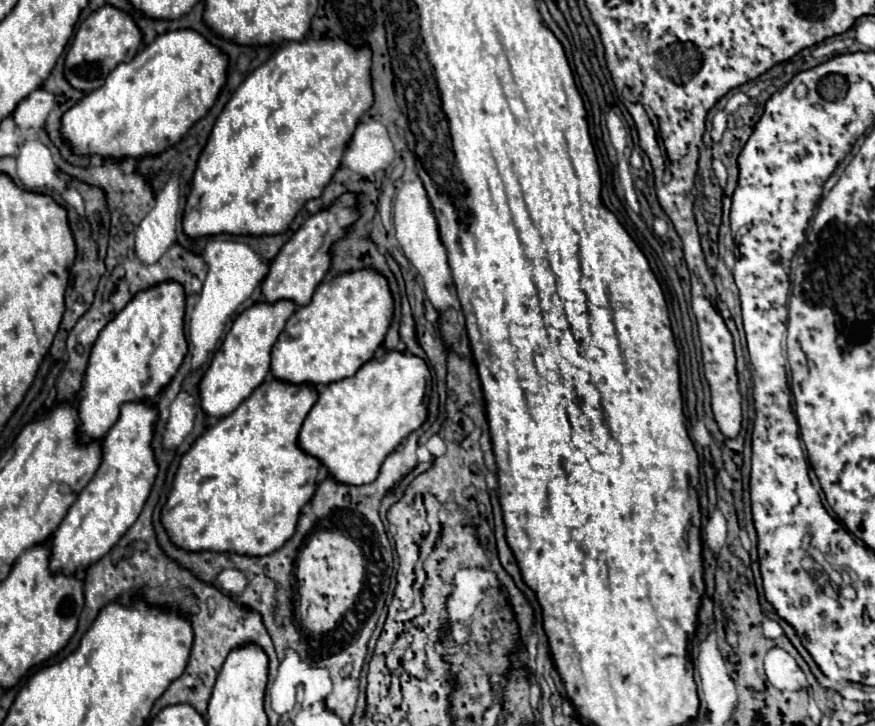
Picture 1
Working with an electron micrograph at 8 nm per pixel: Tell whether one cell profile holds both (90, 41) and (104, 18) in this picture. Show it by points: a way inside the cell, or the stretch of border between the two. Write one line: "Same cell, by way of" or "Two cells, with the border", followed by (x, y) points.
Same cell, by way of (96, 29)

